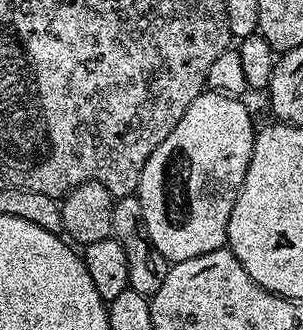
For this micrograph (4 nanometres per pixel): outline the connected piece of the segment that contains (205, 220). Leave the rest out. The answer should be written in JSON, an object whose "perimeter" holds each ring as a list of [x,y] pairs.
{"perimeter":[[[205,90],[182,114],[182,122],[170,130],[166,142],[150,154],[142,170],[138,195],[142,202],[142,218],[150,234],[150,242],[169,262],[198,258],[198,254],[210,254],[210,250],[225,247],[230,226],[230,214],[234,202],[244,185],[257,129],[252,128],[252,116],[243,99],[223,96],[220,92]]]}

